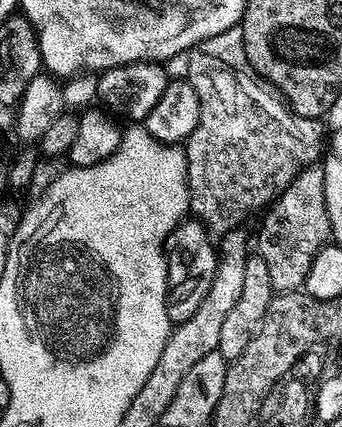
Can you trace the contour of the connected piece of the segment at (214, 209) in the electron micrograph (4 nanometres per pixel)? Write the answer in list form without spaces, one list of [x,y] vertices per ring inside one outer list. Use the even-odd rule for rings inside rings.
[[[231,28],[214,34],[214,38],[206,38],[190,49],[189,60],[187,81],[194,86],[194,94],[198,94],[200,113],[198,126],[188,135],[184,148],[188,163],[188,203],[209,233],[223,234],[241,227],[243,219],[255,208],[271,205],[303,168],[321,159],[326,128],[320,120],[294,115],[275,91],[261,83],[248,65],[243,31]]]

